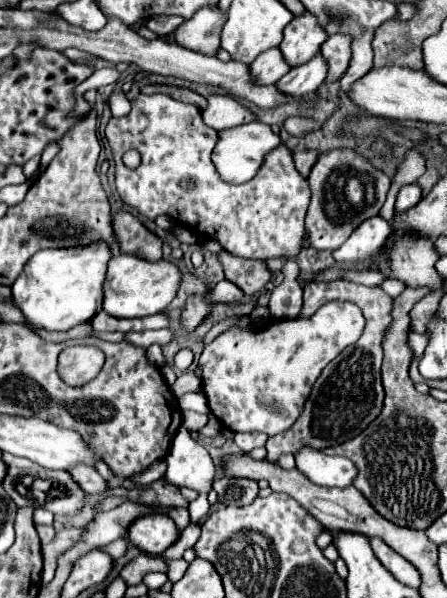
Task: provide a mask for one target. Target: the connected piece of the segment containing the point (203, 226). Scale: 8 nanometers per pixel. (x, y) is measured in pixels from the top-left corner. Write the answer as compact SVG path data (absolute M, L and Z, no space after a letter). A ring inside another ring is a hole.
M140 93L138 99L132 103L130 115L120 117L120 119L112 117L112 119L108 121L108 125L106 125L106 139L108 139L110 147L112 147L112 155L114 155L114 161L116 161L116 187L118 187L118 193L120 193L122 201L124 201L126 205L138 209L138 211L140 211L142 215L146 215L148 219L156 219L158 215L170 215L170 217L174 219L174 223L178 223L178 225L182 225L182 227L188 227L192 233L202 235L202 237L206 237L206 239L218 239L228 253L232 253L232 255L236 255L236 257L244 257L244 259L260 259L260 261L266 261L266 259L284 259L284 257L294 257L294 255L302 249L302 247L300 247L300 241L302 241L302 235L304 235L304 215L306 215L306 209L308 209L308 203L310 203L310 189L308 189L308 181L294 169L292 153L290 153L290 149L288 149L284 143L280 143L276 149L272 149L270 153L266 153L262 167L258 169L258 173L256 173L248 183L228 185L228 183L222 181L222 177L218 177L218 171L214 169L214 163L212 163L212 159L210 159L212 149L214 149L214 145L216 145L216 141L218 141L218 133L216 133L214 129L210 129L208 125L204 125L202 115L200 115L200 111L198 111L194 105L178 103L178 101L174 101L174 99L170 99L168 95L162 95L162 93L158 93L158 95L142 95L142 93ZM130 149L140 151L140 155L142 155L142 165L140 165L138 169L128 169L128 167L122 163L122 155L124 155L126 151L130 151Z

